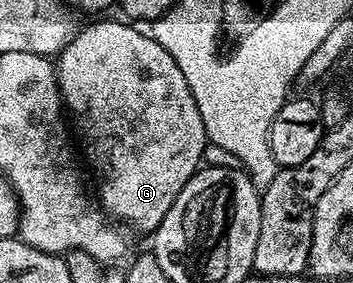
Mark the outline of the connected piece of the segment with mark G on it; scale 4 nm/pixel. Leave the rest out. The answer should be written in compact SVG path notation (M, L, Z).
M120 21L95 22L92 26L84 25L75 35L75 39L58 54L57 61L54 63L55 75L59 81L59 95L63 98L66 113L70 117L71 114L75 117L75 126L79 129L80 136L83 137L83 150L87 153L88 160L95 165L96 172L99 173L99 194L97 193L99 205L116 223L124 227L132 226L135 230L154 232L161 224L161 220L165 220L165 212L173 208L173 200L177 200L181 188L185 188L187 181L194 176L196 170L200 169L203 162L203 149L209 143L205 124L201 120L201 112L197 112L197 100L193 100L193 92L189 88L189 80L185 80L185 72L177 68L177 60L173 60L173 56L169 56L169 52L165 52L165 48L161 48L161 44L157 44L157 40L151 37L150 33L143 31L142 34L138 30L140 28L138 25Z

